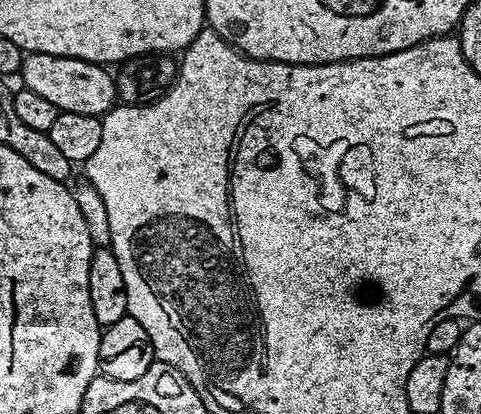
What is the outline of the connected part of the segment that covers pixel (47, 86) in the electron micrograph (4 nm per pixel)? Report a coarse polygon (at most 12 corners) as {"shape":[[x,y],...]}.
{"shape":[[48,53],[22,60],[21,86],[58,111],[103,116],[115,76]]}

